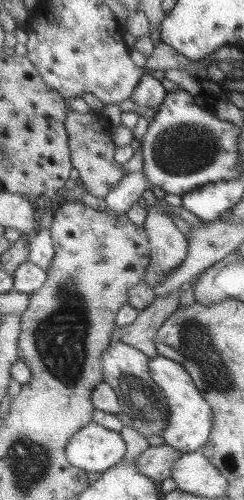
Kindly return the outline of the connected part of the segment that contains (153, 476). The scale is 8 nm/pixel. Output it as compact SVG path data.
M165 444L149 446L134 459L134 466L141 475L159 484L170 477L172 463L179 459L181 454L184 453Z

